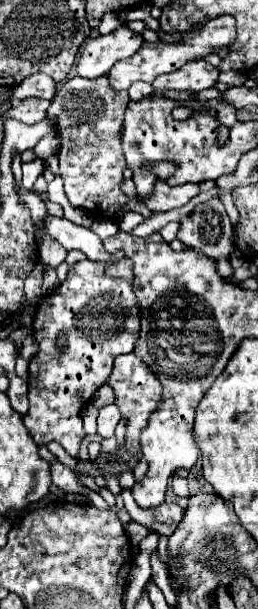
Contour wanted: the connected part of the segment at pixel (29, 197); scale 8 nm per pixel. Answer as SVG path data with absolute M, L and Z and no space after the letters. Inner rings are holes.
M18 190L18 194L20 194L20 198L28 204L30 212L32 212L32 220L34 220L34 224L38 226L40 220L44 218L44 214L46 214L46 206L44 206L42 198L40 198L36 192L26 192L26 190Z

